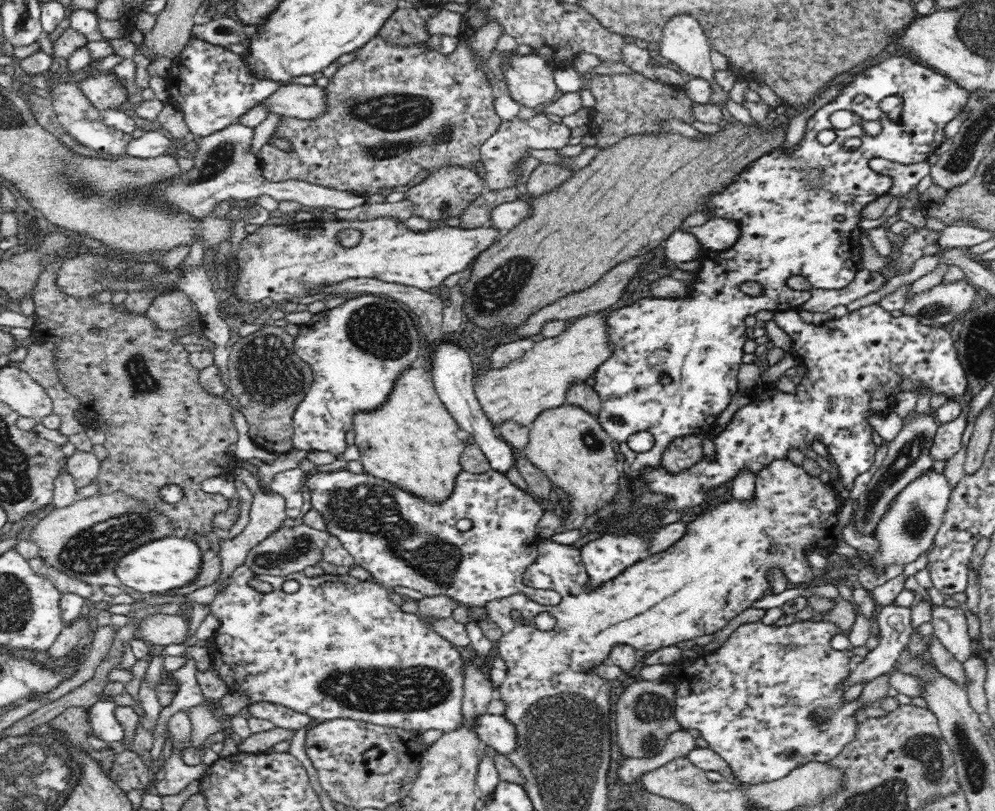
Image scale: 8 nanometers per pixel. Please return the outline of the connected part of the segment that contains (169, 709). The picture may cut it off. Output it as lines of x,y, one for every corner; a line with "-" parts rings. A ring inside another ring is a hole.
190,657
187,664
171,674
180,681
180,688
175,689
174,698
170,706
167,705
159,715
156,735
154,736
153,747
150,750
150,763
156,765
164,744
164,731
169,723
169,718
176,711
187,710
204,701
205,691
201,689
196,679
196,662

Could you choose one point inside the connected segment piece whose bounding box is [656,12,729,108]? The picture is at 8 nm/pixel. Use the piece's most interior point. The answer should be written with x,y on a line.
684,43

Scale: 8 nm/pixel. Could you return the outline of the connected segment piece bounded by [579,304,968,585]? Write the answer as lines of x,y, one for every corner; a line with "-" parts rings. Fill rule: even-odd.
874,304
861,307
842,318
828,319
820,326
803,322
796,309
784,312
775,311
773,321
777,327
790,336
791,348
795,350
795,356
800,358
800,364
806,369
806,374
796,384
795,391
787,393
767,385
752,393
750,402
738,408
731,420
722,426
719,432
712,428
704,434
713,441
714,454
710,456
702,454
703,458
691,468
680,470
680,472
668,472
660,464
640,470
638,474
640,482
636,482
635,485
639,491
635,493
648,490
652,493
665,494
665,499
660,502
660,507
657,507
656,511
642,512
637,525
622,531
606,532
594,540
581,542
579,548
581,561
587,570
589,580
594,585
612,580
615,576
622,574
626,568
648,556
654,535
666,526
662,522
662,518
666,515
664,511
685,508
688,510
701,505
710,491
718,490
727,482
733,482
742,471
756,474
766,466
770,466
774,460
787,459
788,452
792,449
798,449
803,453
805,449
811,447
814,441
824,444
837,475
841,477
841,483
850,490
854,484
854,478
870,470
875,462
874,455
877,447
872,442
874,430
870,426
869,416
894,410
896,396
900,392
914,392
918,396
925,390
930,398
934,394
943,394
947,401
958,401
966,394
968,386
966,371
959,359
952,335
942,327
928,327
911,315
894,318
890,312

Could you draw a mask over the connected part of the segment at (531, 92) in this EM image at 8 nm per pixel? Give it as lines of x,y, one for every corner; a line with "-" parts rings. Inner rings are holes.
516,48
501,52
503,80
508,94
521,106
548,104
556,96
553,66
539,54
521,55

